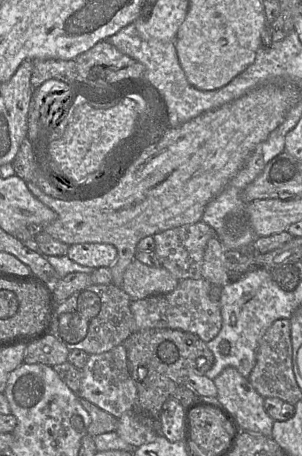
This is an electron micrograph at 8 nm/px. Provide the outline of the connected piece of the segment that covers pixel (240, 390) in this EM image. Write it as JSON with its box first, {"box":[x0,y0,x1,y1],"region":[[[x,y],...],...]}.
{"box":[214,367,274,437],"region":[[[226,367],[214,380],[216,399],[237,420],[241,429],[271,437],[274,420],[264,408],[264,397],[236,368]]]}

